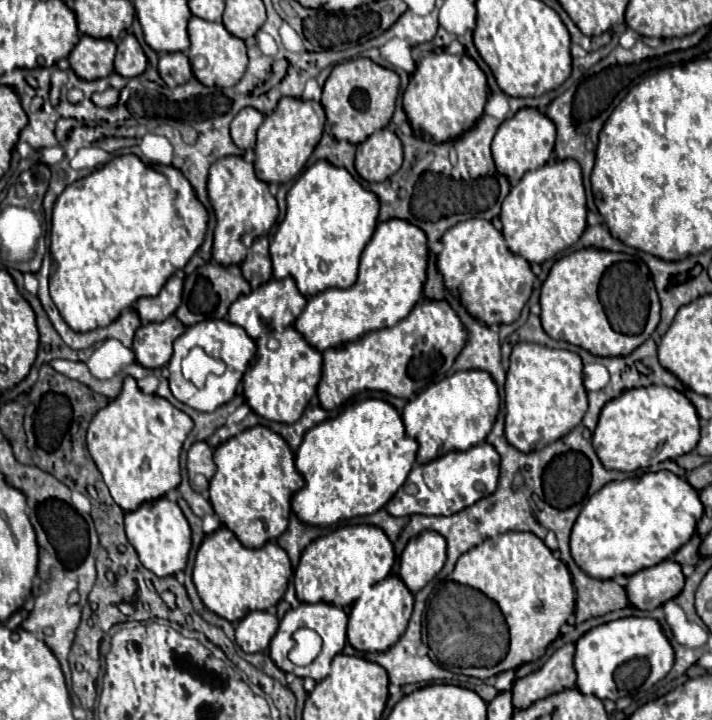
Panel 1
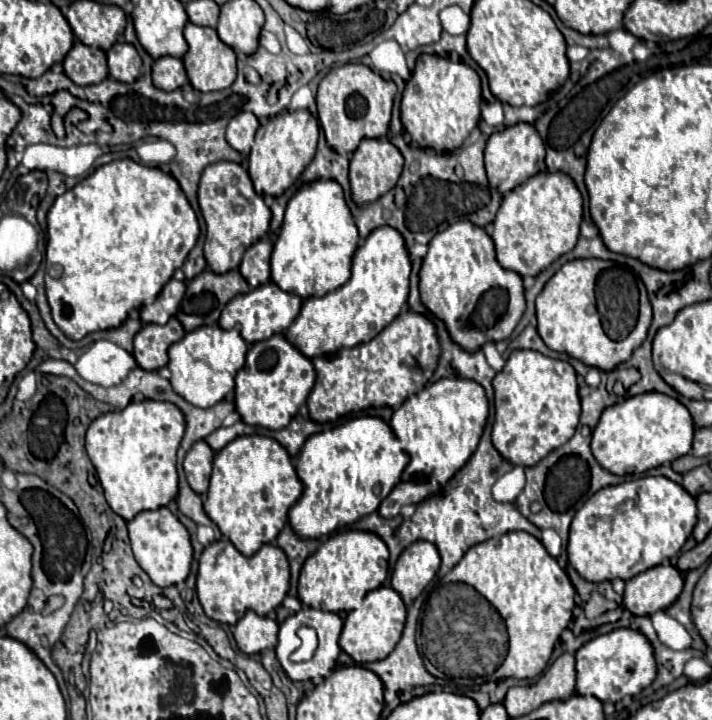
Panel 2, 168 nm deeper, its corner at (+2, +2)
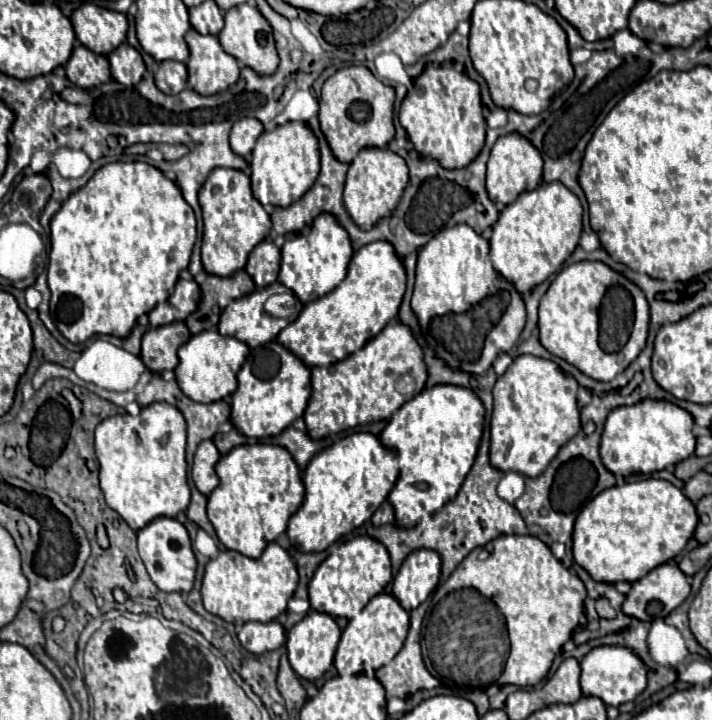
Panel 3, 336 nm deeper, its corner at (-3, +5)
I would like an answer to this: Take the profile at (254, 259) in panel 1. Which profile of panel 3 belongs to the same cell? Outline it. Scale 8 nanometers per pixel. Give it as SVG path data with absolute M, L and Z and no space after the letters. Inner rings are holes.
M270 239L258 243L258 247L254 247L246 263L246 273L252 277L256 287L262 289L274 283L278 277L278 269L280 269L280 249Z

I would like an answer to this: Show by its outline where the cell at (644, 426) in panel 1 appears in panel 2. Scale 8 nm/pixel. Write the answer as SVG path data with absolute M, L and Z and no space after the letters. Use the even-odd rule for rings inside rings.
M645 392L631 396L603 410L597 428L593 430L591 450L597 462L619 476L641 474L663 462L673 462L691 452L693 418L689 410L675 398L661 392Z

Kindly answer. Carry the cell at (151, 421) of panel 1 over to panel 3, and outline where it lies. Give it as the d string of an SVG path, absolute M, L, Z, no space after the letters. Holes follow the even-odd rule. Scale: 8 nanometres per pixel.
M152 403L132 417L128 413L104 419L96 427L96 457L100 465L100 489L110 509L114 509L130 529L138 531L156 517L176 517L188 509L190 487L186 475L186 421L170 403Z

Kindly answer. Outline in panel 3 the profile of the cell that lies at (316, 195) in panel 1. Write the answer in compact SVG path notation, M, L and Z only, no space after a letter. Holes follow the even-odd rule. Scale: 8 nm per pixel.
M320 215L314 221L312 231L308 235L298 235L282 245L282 263L278 281L288 289L292 289L302 303L310 303L314 299L324 297L334 287L338 287L338 283L342 283L352 253L354 251L350 247L348 233L338 225L338 221L332 215Z

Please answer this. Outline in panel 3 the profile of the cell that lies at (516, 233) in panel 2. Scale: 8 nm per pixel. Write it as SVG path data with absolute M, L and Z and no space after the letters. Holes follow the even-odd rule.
M540 183L538 189L522 193L512 205L506 205L500 211L500 217L490 237L490 263L506 281L514 285L514 289L520 295L524 295L562 267L562 263L576 249L580 231L582 231L582 205L578 197L562 183Z

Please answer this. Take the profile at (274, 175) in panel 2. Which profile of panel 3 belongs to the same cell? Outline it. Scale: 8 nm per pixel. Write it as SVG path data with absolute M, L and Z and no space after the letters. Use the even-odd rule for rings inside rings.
M286 123L274 131L264 131L254 147L250 163L252 193L262 205L270 203L274 207L288 207L314 185L318 167L318 143L306 123Z

